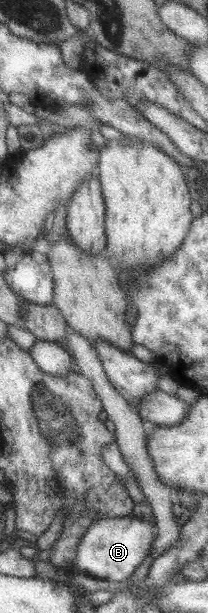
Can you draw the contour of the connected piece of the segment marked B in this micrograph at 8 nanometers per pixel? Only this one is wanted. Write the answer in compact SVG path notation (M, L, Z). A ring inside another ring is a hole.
M105 517L95 520L81 536L71 567L98 580L125 582L150 554L154 535L154 525L139 517Z

